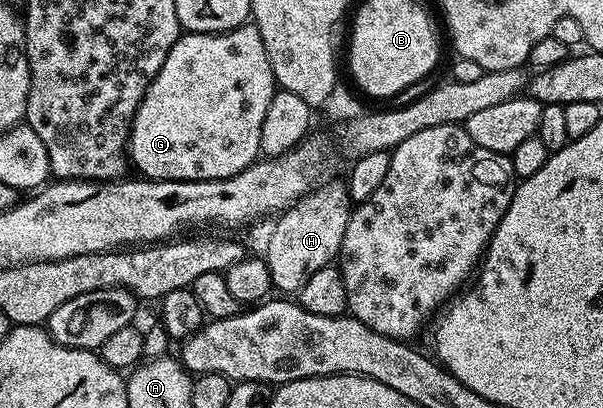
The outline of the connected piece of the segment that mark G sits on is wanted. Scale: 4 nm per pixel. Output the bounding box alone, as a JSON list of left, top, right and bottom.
[130,25,276,183]

